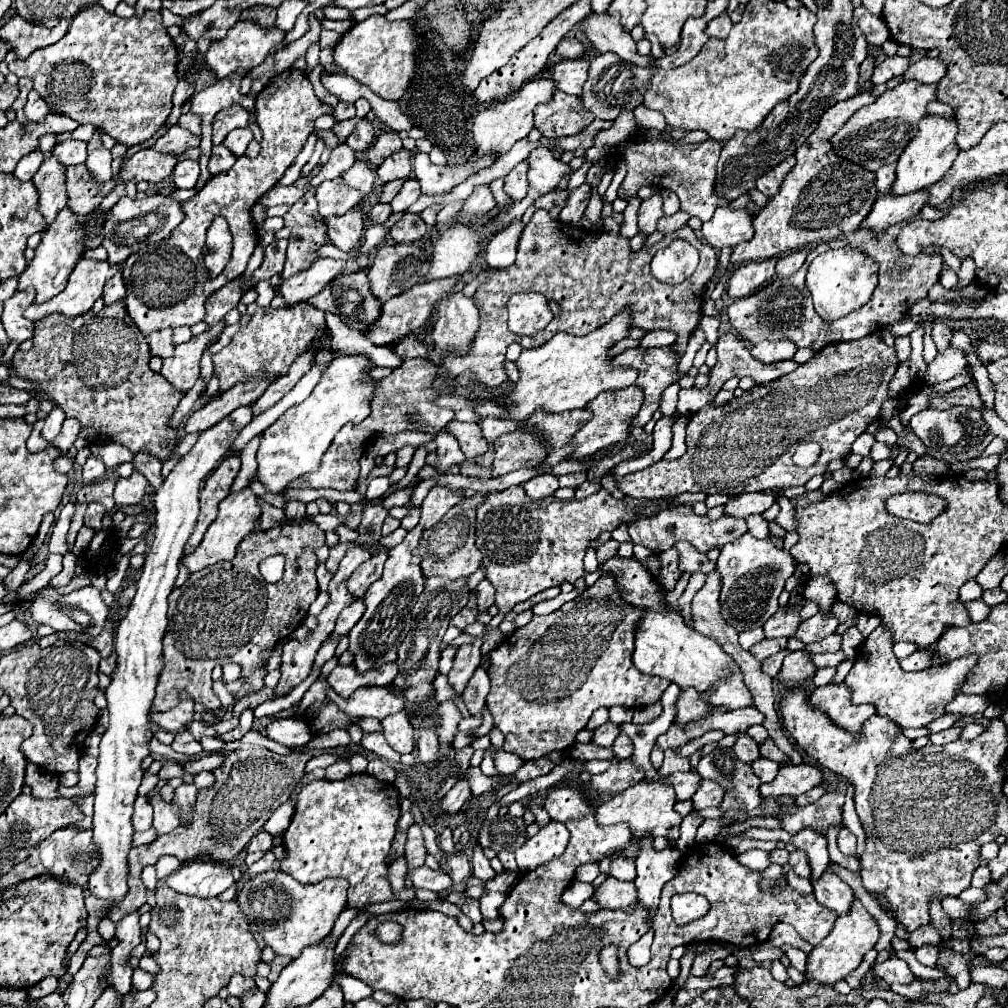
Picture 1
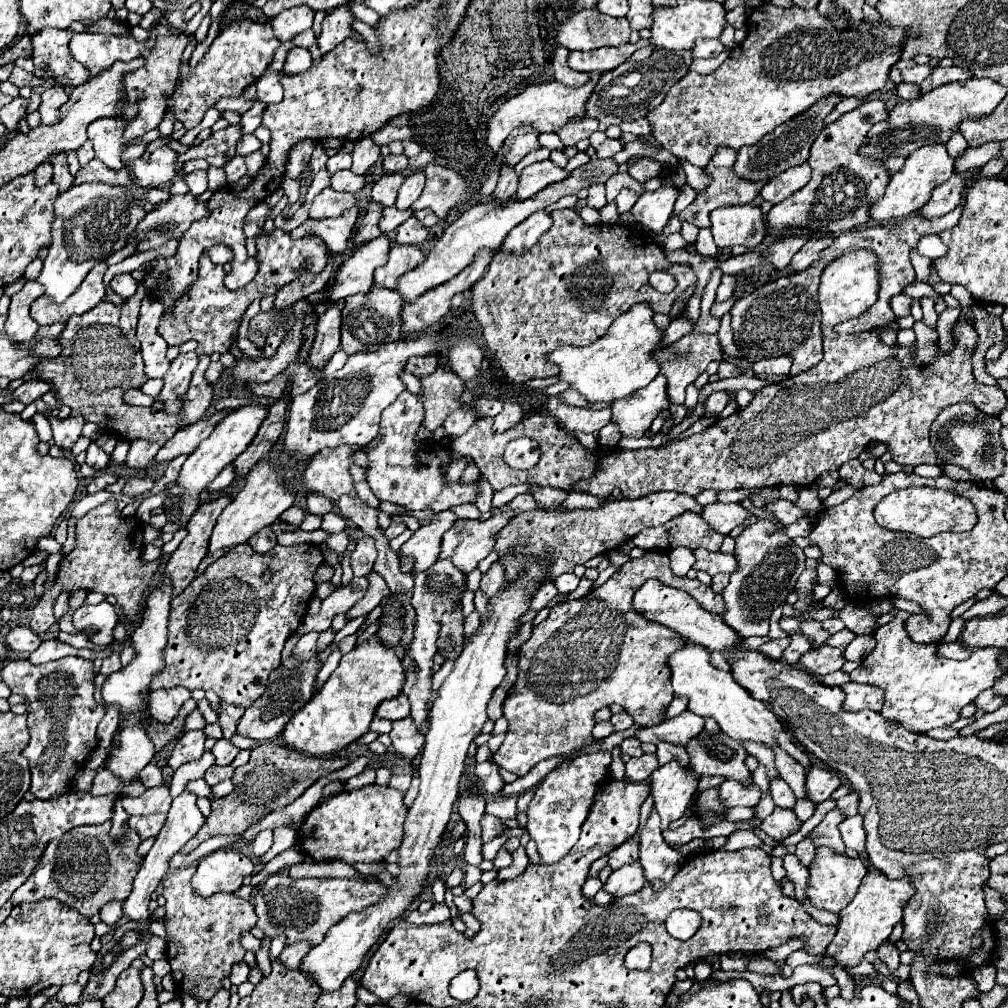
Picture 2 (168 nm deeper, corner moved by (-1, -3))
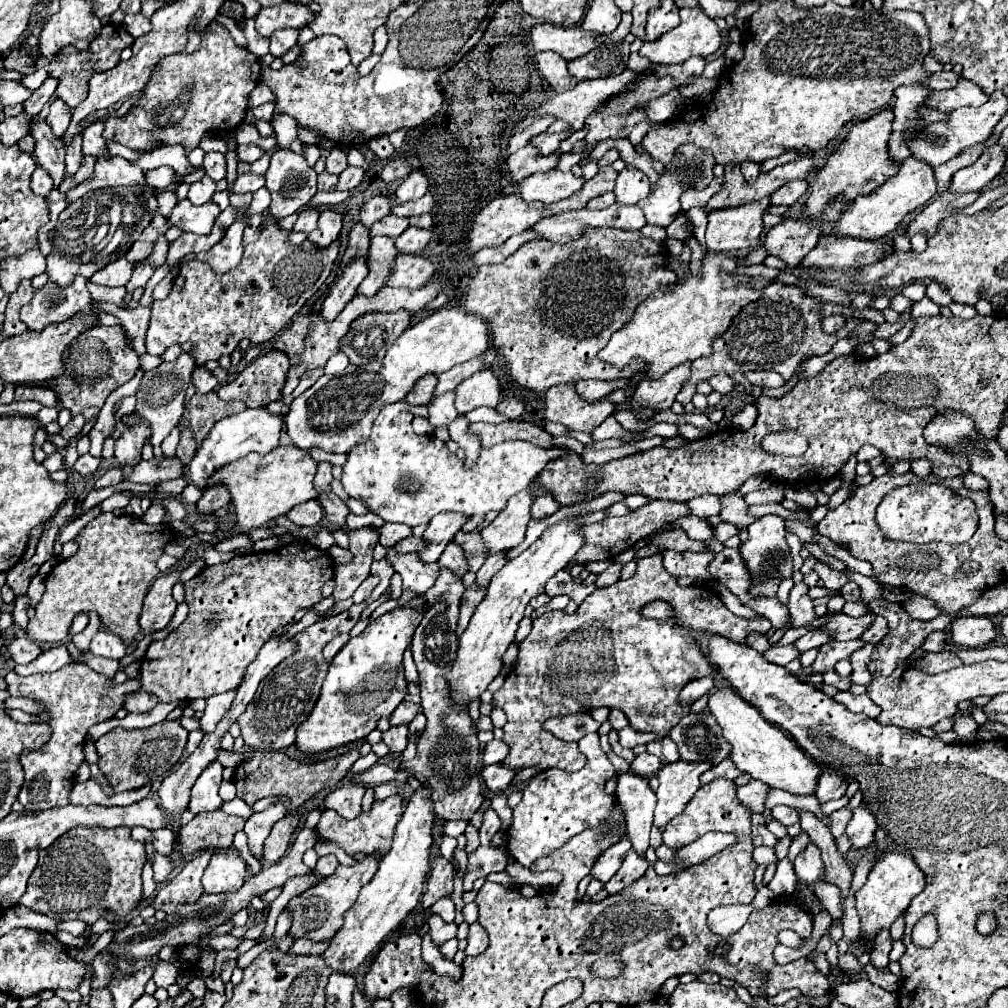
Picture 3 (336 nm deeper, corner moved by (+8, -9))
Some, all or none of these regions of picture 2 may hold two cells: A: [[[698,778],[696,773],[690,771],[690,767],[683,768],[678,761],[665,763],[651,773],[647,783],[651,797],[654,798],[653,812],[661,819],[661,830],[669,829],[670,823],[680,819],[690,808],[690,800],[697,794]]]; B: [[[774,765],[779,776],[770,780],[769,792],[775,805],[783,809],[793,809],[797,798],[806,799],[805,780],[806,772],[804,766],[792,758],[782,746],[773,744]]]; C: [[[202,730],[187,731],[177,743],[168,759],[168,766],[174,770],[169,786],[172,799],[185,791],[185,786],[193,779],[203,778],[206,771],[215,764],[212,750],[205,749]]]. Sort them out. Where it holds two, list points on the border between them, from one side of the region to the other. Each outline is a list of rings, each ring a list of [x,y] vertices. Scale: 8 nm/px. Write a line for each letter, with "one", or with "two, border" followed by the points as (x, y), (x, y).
A: one
B: two, border (779, 775), (790, 787), (796, 798)
C: two, border (204, 748), (202, 754), (197, 759), (184, 762), (174, 770)

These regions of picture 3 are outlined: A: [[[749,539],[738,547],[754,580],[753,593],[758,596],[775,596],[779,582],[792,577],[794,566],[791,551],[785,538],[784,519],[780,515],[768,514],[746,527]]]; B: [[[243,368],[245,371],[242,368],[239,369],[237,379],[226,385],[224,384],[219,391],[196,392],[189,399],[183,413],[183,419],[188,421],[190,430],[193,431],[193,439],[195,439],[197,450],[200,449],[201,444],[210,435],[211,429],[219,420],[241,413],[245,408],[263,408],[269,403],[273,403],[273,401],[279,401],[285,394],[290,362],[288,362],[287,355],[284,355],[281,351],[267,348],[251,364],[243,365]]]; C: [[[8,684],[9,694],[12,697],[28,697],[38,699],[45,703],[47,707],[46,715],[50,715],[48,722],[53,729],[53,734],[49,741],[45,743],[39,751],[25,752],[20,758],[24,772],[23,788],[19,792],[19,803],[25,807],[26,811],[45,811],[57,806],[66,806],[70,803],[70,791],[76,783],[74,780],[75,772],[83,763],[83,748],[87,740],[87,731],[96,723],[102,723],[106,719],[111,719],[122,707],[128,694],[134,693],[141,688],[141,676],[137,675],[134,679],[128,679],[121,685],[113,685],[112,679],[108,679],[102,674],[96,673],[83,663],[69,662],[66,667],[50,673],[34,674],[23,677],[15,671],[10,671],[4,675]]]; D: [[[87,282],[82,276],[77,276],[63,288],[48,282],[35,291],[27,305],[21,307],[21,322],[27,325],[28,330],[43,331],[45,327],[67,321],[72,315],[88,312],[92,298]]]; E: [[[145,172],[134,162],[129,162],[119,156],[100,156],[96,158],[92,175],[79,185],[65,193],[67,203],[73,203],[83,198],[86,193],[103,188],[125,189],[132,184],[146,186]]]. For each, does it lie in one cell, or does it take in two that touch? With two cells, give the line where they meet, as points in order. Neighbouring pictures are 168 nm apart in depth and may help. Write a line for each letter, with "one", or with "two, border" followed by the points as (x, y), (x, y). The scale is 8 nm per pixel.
A: one
B: two, border (217, 392), (216, 394), (221, 398), (225, 400), (239, 400), (246, 407)
C: one
D: one
E: one

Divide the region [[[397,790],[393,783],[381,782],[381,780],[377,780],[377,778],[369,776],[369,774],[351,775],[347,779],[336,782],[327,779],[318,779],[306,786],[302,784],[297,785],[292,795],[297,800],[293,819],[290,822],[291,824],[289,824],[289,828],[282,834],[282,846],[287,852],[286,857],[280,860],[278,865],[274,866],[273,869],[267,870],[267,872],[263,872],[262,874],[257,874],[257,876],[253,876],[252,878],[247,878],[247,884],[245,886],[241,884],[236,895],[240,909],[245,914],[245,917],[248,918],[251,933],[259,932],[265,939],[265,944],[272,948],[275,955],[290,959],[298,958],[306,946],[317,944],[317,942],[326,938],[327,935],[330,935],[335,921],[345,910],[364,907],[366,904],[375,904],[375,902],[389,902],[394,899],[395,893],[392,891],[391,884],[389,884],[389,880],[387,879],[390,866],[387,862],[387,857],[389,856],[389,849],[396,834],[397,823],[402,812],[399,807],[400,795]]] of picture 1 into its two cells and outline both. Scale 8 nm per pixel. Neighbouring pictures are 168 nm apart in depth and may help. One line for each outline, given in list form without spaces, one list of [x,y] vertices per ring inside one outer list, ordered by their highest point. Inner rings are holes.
[[[369,774],[351,775],[347,779],[338,780],[336,782],[332,782],[327,779],[318,779],[310,784],[307,784],[306,786],[303,786],[302,784],[297,785],[297,788],[295,788],[292,795],[292,797],[296,797],[297,800],[293,819],[290,822],[291,824],[289,824],[289,828],[287,828],[285,833],[282,834],[282,846],[287,853],[286,857],[278,863],[280,870],[287,872],[287,874],[291,874],[291,877],[299,880],[299,882],[307,884],[316,884],[318,880],[327,877],[346,878],[348,880],[348,909],[364,907],[366,904],[375,904],[375,902],[381,903],[393,900],[395,893],[392,891],[391,884],[389,884],[389,880],[387,879],[387,873],[390,866],[387,862],[387,857],[389,856],[389,849],[391,848],[391,843],[394,839],[393,837],[396,834],[398,827],[397,823],[402,812],[399,807],[400,795],[397,790],[398,789],[393,783],[389,784],[389,782],[381,782],[381,780],[377,780],[377,778],[369,776]]]
[[[276,865],[247,881],[245,886],[239,886],[237,903],[248,918],[251,933],[259,932],[275,955],[298,958],[306,946],[317,944],[330,935],[337,918],[348,910],[346,878],[327,877],[316,884],[301,883]]]

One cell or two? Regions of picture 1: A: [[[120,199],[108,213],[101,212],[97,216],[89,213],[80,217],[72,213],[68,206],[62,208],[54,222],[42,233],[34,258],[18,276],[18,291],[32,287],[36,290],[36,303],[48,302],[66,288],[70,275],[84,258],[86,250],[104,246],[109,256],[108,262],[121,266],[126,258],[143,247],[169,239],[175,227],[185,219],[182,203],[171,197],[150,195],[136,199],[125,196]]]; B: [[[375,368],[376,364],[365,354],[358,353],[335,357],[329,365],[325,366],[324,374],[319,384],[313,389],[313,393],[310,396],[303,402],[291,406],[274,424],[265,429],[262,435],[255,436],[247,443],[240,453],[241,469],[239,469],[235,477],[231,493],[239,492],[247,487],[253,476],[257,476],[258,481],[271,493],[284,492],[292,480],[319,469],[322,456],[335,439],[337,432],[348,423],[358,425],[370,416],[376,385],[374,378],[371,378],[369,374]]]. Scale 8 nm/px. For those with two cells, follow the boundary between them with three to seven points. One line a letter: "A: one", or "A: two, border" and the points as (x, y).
A: two, border (108, 213), (100, 229), (102, 245)
B: two, border (262, 435), (255, 452), (256, 475)

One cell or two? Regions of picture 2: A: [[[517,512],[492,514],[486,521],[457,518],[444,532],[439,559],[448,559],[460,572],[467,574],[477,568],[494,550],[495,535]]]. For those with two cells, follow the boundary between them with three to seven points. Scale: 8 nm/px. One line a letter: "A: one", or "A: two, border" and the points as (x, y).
A: one

